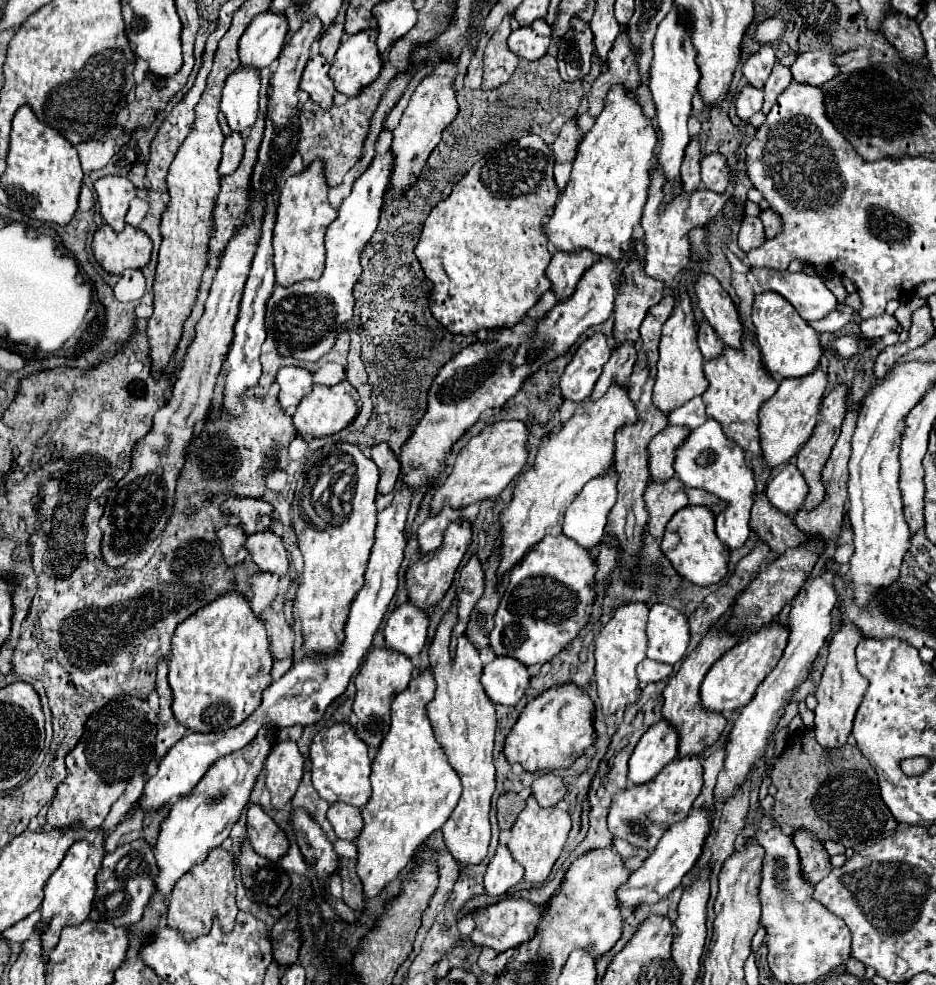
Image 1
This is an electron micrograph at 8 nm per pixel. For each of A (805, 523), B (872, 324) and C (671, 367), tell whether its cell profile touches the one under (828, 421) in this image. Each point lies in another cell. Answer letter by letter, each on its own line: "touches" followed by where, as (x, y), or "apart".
A: touches (825, 463)
B: apart
C: apart

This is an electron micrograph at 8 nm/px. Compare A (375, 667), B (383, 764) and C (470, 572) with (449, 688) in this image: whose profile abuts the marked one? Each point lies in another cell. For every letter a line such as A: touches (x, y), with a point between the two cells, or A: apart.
A: apart
B: touches (442, 746)
C: touches (456, 610)

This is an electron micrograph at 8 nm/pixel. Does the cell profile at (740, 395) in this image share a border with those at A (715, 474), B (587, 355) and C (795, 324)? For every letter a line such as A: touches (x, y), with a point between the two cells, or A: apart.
A: touches (724, 433)
B: apart
C: touches (760, 354)

